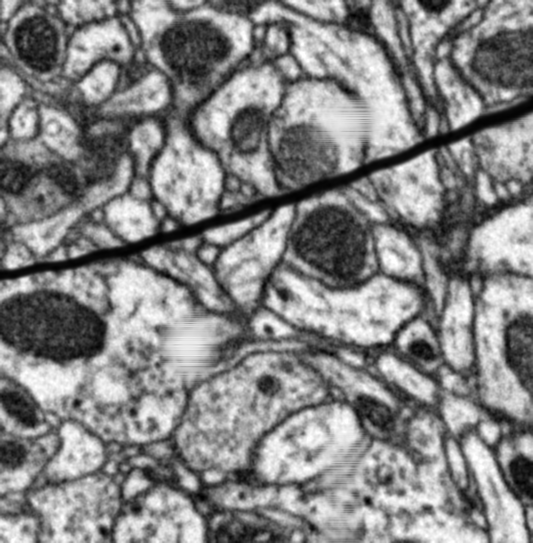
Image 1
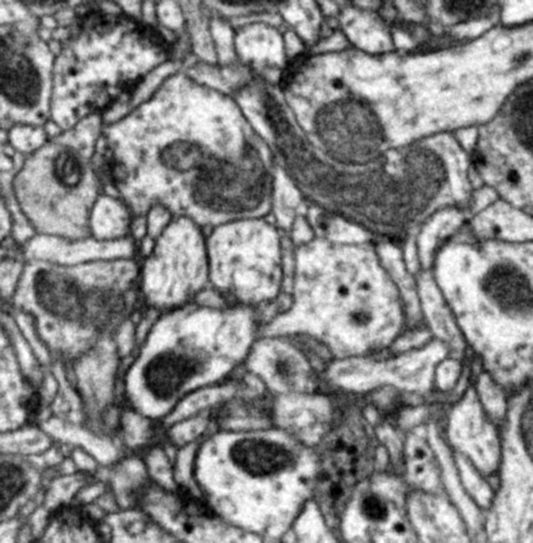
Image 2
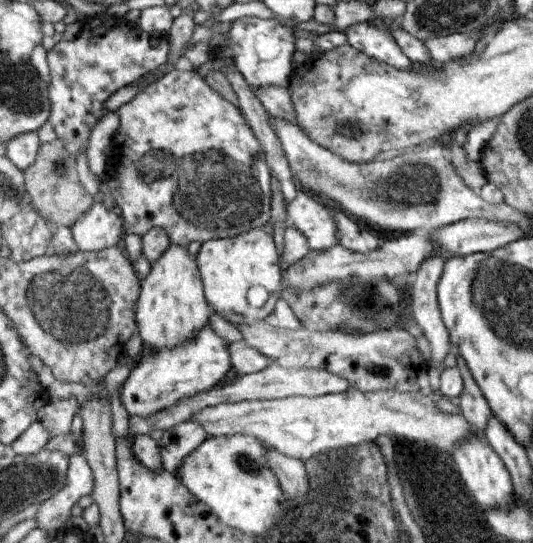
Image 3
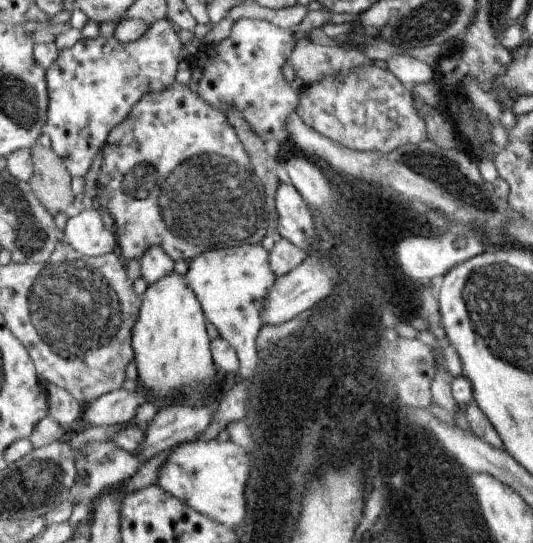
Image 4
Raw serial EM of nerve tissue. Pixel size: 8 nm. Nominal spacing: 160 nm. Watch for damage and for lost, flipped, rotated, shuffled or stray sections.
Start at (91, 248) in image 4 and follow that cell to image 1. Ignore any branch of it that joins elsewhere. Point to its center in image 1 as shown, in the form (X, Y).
(131, 217)

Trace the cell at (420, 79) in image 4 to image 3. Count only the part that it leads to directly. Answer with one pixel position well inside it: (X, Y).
(376, 43)

